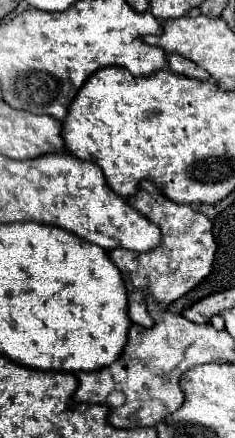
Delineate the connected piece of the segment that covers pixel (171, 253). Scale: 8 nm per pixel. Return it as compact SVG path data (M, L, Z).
M140 181L140 189L136 195L128 199L128 203L148 217L152 223L158 223L162 229L162 245L150 253L130 253L126 249L110 251L112 261L122 271L122 279L128 287L128 315L134 323L142 327L152 327L152 317L146 311L146 297L152 295L158 303L168 305L188 291L192 291L198 283L202 283L214 267L216 259L216 241L212 235L212 221L194 211L192 205L180 205L162 197L162 191L152 181Z

